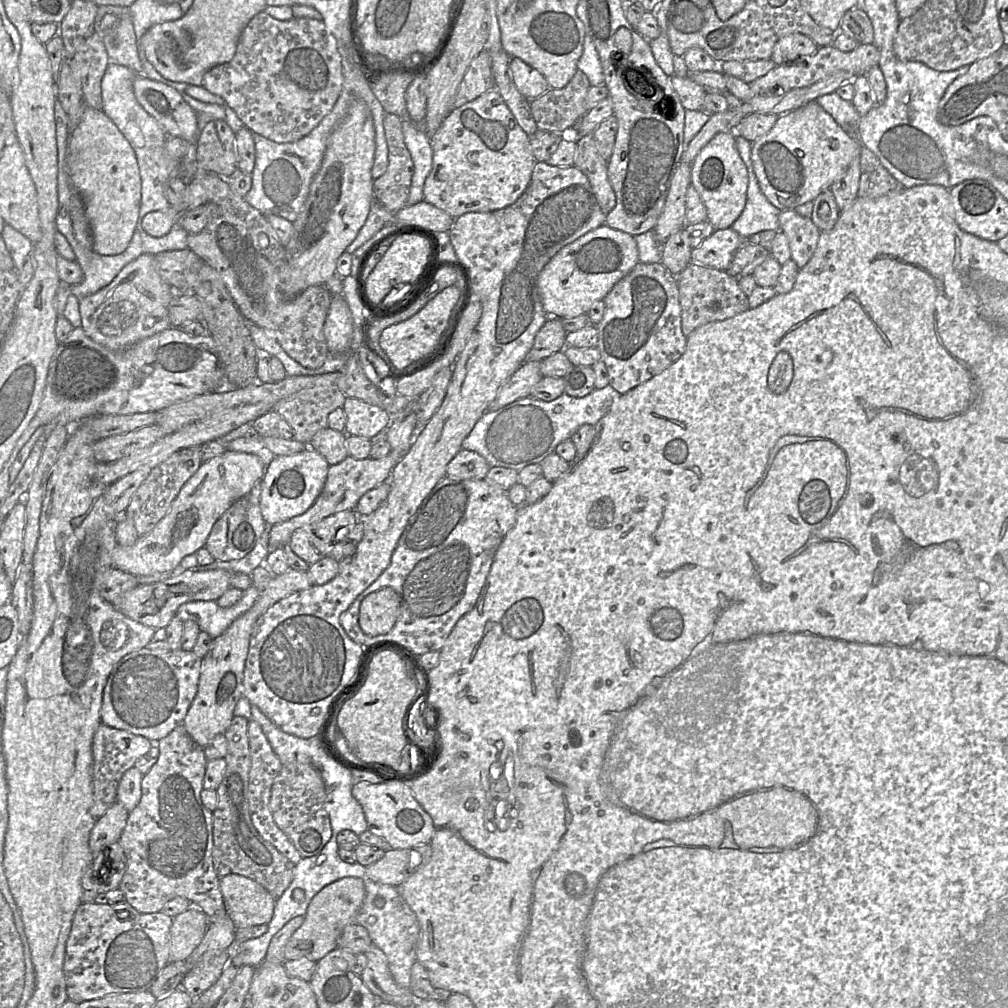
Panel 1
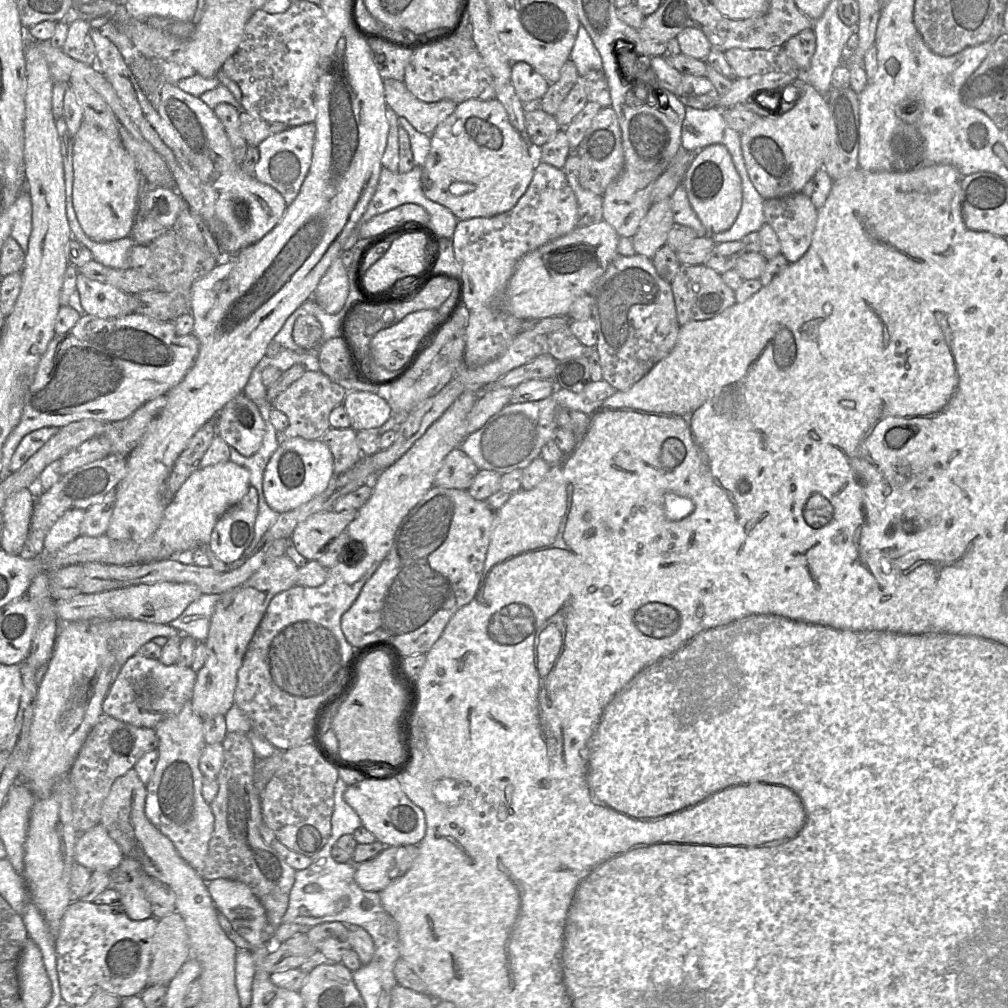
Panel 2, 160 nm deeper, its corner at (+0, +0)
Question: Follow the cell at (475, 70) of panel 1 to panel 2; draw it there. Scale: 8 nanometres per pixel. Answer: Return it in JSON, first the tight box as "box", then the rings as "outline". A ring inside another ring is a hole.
{"box":[385,79,457,135],"outline":[[[385,79],[385,101],[398,117],[406,118],[420,133],[431,135],[436,127],[454,112],[457,104],[451,100],[426,103],[417,99],[403,81]]]}

